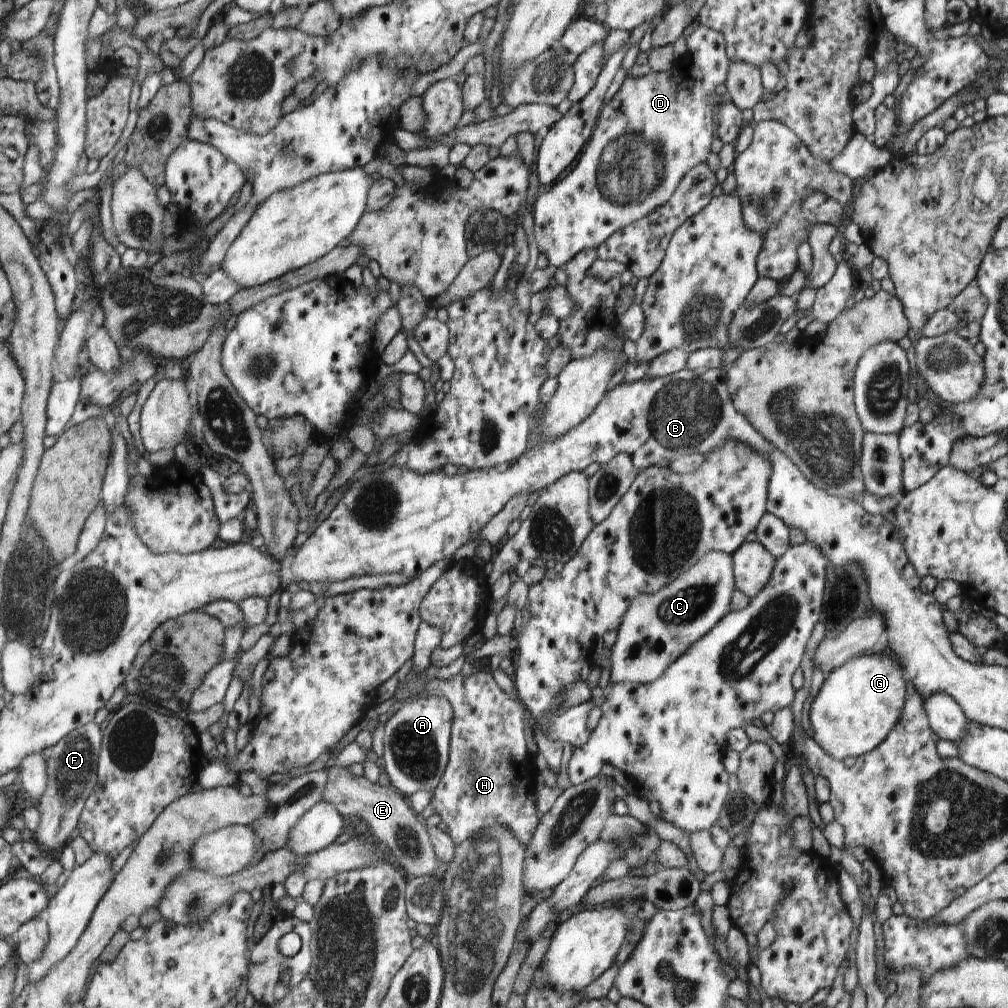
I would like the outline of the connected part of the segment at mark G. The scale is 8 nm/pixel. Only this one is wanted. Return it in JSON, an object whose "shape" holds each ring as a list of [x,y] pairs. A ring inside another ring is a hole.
{"shape":[[[862,654],[850,657],[842,666],[825,676],[822,687],[813,698],[808,718],[812,726],[813,739],[826,754],[837,761],[843,761],[848,756],[858,758],[873,751],[899,721],[907,690],[908,679],[904,666],[900,666],[894,656]]]}

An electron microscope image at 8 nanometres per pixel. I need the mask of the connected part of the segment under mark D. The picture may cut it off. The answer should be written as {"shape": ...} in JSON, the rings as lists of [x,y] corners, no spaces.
{"shape":[[[699,25],[687,37],[686,53],[681,58],[674,60],[673,66],[667,71],[650,71],[649,74],[644,74],[643,76],[633,76],[627,72],[625,73],[624,77],[620,80],[621,85],[619,89],[616,90],[615,95],[608,102],[606,108],[604,108],[599,118],[599,124],[595,126],[594,134],[591,140],[587,142],[587,146],[584,148],[576,167],[565,175],[564,178],[561,178],[560,182],[556,182],[554,186],[551,186],[550,190],[538,196],[534,202],[533,210],[531,211],[534,222],[534,238],[536,239],[536,244],[538,244],[539,252],[544,254],[548,259],[548,266],[553,268],[564,267],[571,258],[578,256],[584,249],[591,249],[592,247],[602,245],[617,230],[642,220],[647,214],[662,206],[670,198],[678,183],[683,180],[686,172],[694,169],[696,165],[704,163],[704,160],[710,154],[710,144],[712,144],[712,138],[714,138],[714,110],[712,110],[712,106],[706,104],[706,98],[714,92],[714,88],[718,84],[726,82],[729,70],[730,62],[726,53],[726,39],[724,35],[707,26]]]}

